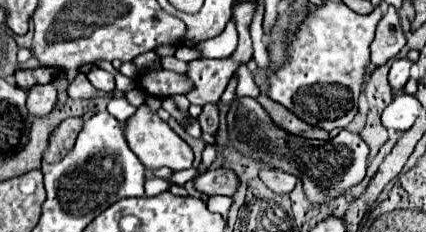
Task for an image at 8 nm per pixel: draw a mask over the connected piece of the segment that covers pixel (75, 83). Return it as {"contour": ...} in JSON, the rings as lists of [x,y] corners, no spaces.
{"contour":[[[79,73],[69,85],[67,85],[67,93],[71,99],[95,99],[95,97],[111,97],[111,93],[101,93],[97,89],[93,89],[93,85],[89,85],[85,73]]]}

